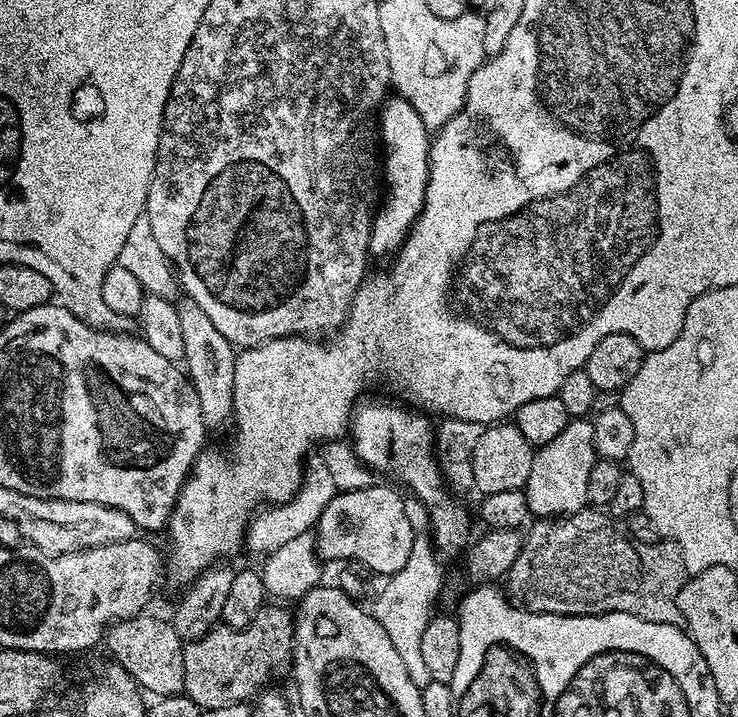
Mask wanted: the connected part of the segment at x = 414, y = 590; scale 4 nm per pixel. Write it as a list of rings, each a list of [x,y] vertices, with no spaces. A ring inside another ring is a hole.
[[[417,534],[414,538],[414,546],[410,546],[410,558],[406,558],[406,566],[383,581],[384,589],[376,600],[376,608],[374,607],[376,621],[382,626],[382,630],[386,630],[394,650],[398,650],[402,663],[406,666],[406,674],[410,674],[410,682],[414,682],[414,686],[420,689],[432,681],[422,658],[422,633],[432,621],[432,607],[435,606],[436,595],[444,584],[444,572],[440,569],[441,557],[433,541],[427,535],[424,536]]]

